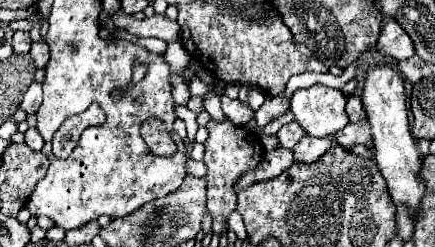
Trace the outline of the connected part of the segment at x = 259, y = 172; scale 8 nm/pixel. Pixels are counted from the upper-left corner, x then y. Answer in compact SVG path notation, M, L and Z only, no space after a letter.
M277 148L273 152L267 152L261 160L261 164L253 170L247 170L245 174L241 174L241 178L237 178L237 182L233 184L235 192L247 188L247 186L253 186L257 182L263 182L263 180L271 180L275 178L277 174L285 172L289 166L293 164L293 152L291 150L285 150L285 148Z

